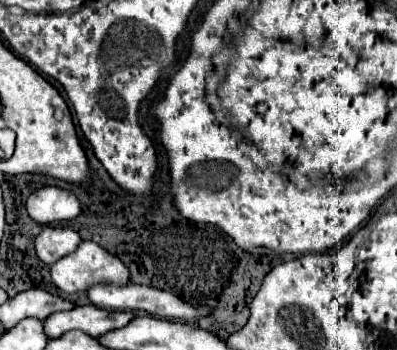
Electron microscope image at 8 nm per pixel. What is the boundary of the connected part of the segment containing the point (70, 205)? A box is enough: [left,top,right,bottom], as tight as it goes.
[26,187,80,223]

